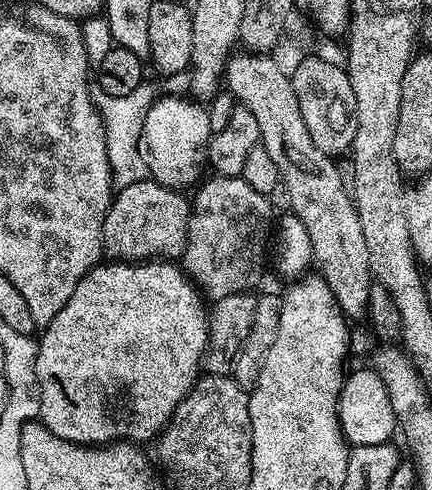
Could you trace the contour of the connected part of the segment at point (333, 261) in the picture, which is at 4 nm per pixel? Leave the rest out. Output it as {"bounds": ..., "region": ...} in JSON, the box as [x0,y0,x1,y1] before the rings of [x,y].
{"bounds":[226,51,374,318],"region":[[[240,51],[228,58],[226,70],[226,89],[237,97],[239,104],[254,120],[258,122],[260,132],[260,144],[266,147],[275,165],[280,172],[283,192],[288,192],[288,206],[291,212],[306,227],[306,233],[310,235],[314,265],[319,276],[323,277],[326,287],[334,295],[338,307],[344,313],[345,318],[363,318],[368,311],[368,296],[374,284],[372,268],[370,267],[370,251],[366,251],[366,239],[362,236],[362,223],[358,219],[356,202],[353,201],[346,177],[340,174],[340,169],[333,158],[326,156],[318,147],[314,147],[314,139],[310,139],[310,131],[306,131],[306,122],[302,119],[302,111],[298,111],[298,95],[294,95],[292,78],[272,55]]]}

